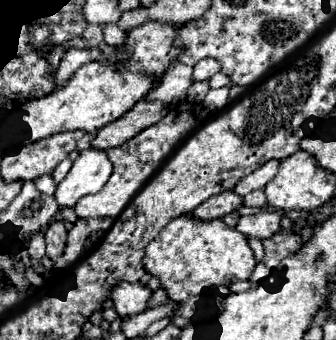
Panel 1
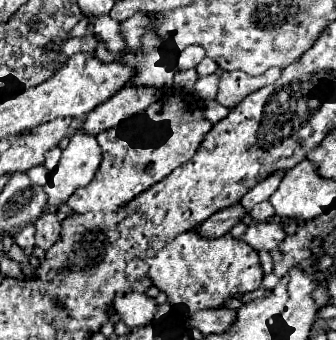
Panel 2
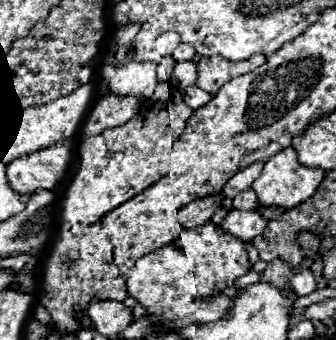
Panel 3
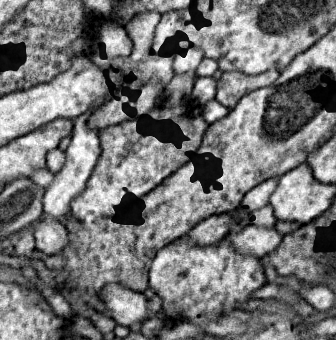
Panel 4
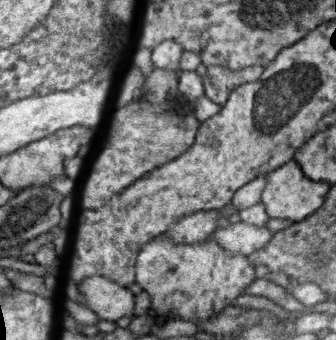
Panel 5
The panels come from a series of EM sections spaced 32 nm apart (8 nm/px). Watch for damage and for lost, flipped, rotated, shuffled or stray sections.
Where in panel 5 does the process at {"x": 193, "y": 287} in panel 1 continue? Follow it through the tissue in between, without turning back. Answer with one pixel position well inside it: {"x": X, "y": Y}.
{"x": 190, "y": 284}

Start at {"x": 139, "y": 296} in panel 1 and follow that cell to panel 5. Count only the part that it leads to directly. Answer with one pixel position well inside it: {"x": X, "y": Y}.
{"x": 111, "y": 301}

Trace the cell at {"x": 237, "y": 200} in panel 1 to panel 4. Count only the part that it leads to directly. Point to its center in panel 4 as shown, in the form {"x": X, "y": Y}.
{"x": 211, "y": 231}

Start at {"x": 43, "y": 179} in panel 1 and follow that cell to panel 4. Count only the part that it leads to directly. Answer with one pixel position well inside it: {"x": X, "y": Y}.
{"x": 42, "y": 177}

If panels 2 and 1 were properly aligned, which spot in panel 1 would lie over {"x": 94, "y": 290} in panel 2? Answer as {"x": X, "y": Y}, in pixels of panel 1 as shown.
{"x": 83, "y": 276}

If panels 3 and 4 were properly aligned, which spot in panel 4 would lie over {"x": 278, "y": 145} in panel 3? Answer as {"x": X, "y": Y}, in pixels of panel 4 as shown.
{"x": 294, "y": 159}

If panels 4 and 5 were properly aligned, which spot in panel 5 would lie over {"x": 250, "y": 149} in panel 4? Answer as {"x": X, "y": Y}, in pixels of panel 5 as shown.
{"x": 242, "y": 146}

